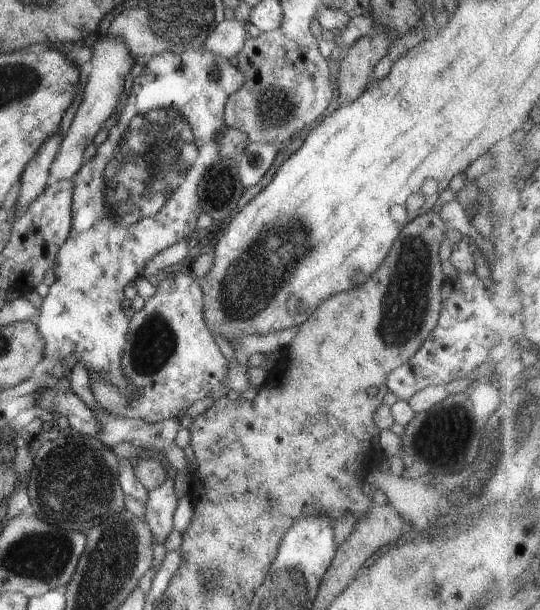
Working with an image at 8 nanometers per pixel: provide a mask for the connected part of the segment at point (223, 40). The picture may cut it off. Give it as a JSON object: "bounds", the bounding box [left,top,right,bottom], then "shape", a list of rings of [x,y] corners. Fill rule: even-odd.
{"bounds":[203,18,247,59],"shape":[[[235,18],[223,20],[216,25],[216,28],[207,36],[203,42],[203,50],[213,52],[221,58],[229,59],[238,55],[247,40],[246,23],[241,23]]]}

